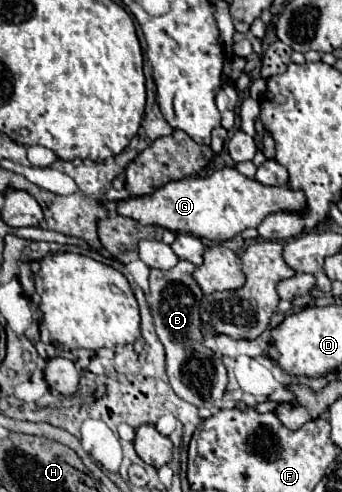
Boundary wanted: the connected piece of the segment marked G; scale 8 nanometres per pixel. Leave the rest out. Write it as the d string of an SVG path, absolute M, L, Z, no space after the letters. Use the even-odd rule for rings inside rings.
M223 167L209 177L185 177L171 181L153 195L127 197L117 201L117 213L131 217L143 225L167 227L173 233L193 233L209 241L227 241L249 227L257 227L269 213L299 211L305 207L301 191L289 187L265 187L259 181L247 179L237 169Z

